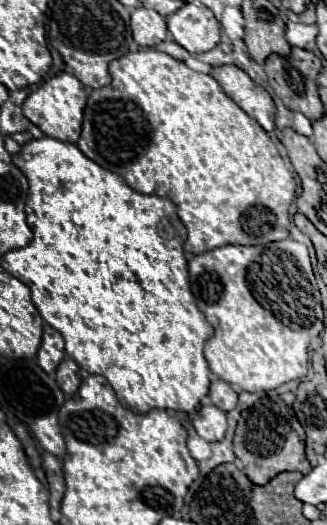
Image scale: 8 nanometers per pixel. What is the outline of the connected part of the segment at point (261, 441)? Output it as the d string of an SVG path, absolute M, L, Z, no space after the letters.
M269 396L241 412L241 420L233 438L233 452L239 468L249 476L251 482L261 486L285 470L297 470L301 474L311 470L311 464L305 458L305 430L299 424L293 408L271 400Z

